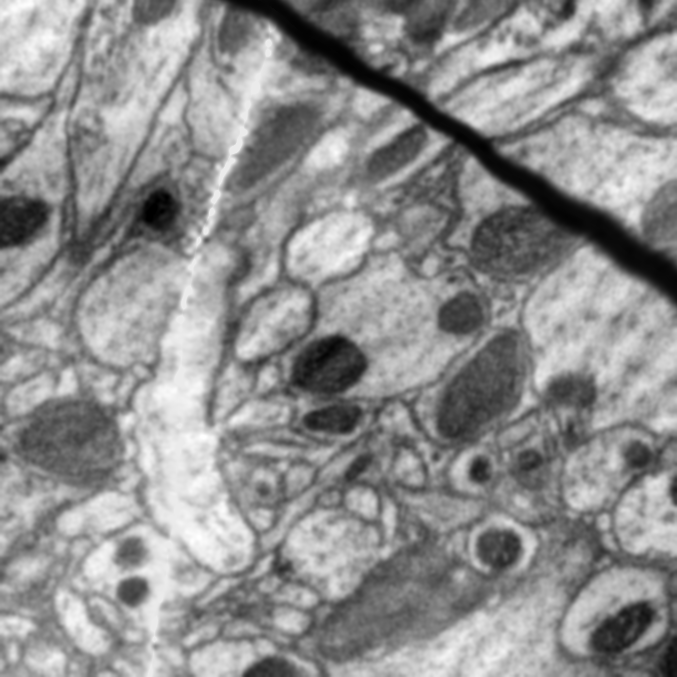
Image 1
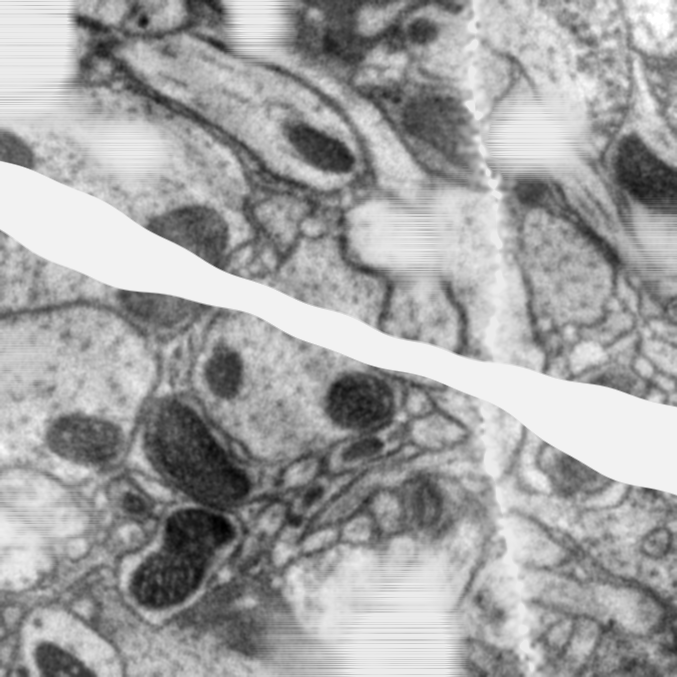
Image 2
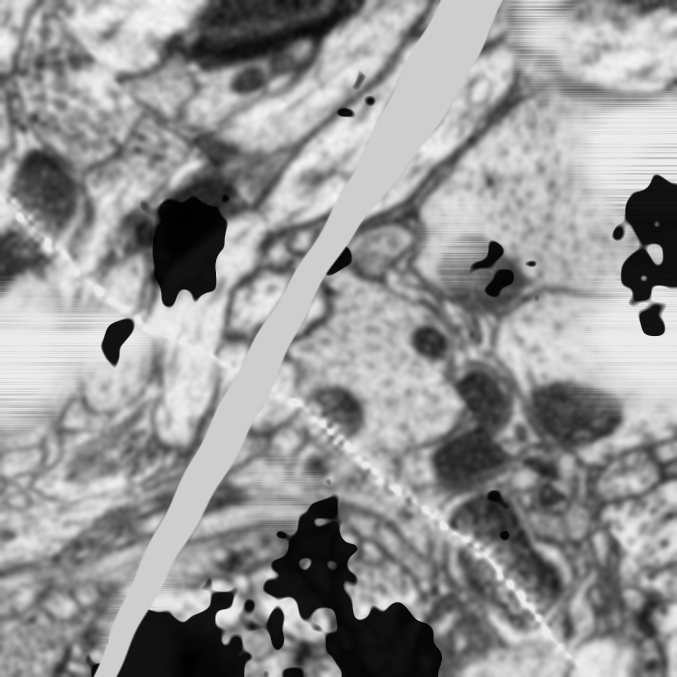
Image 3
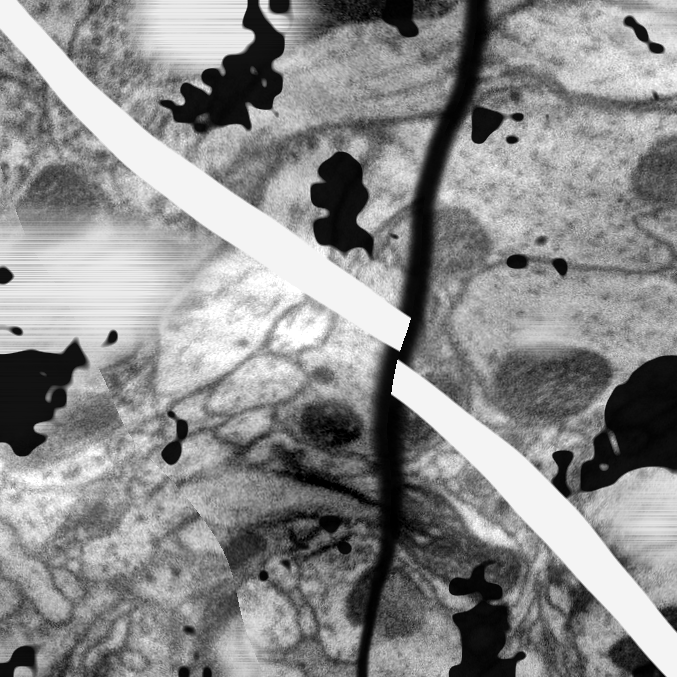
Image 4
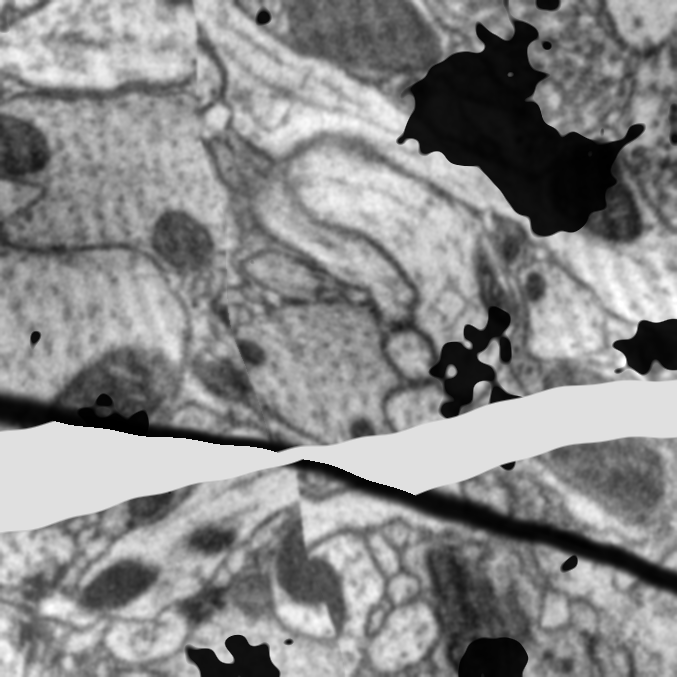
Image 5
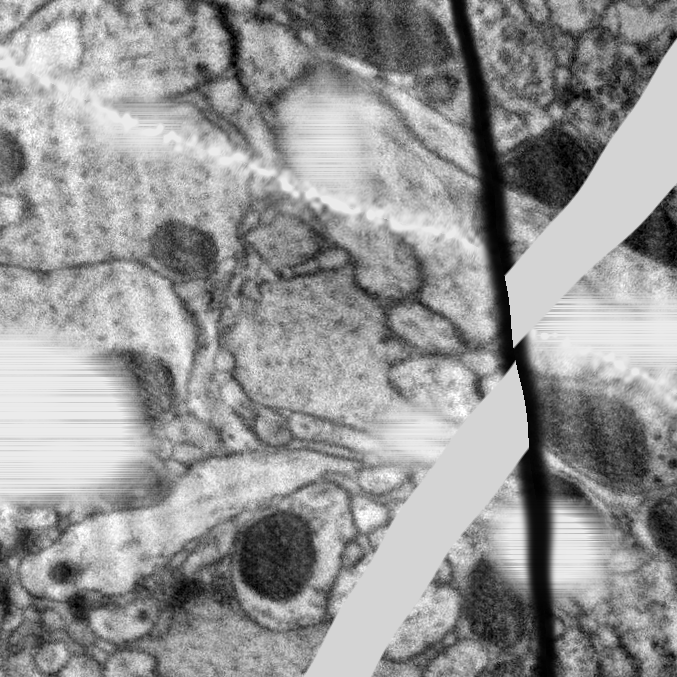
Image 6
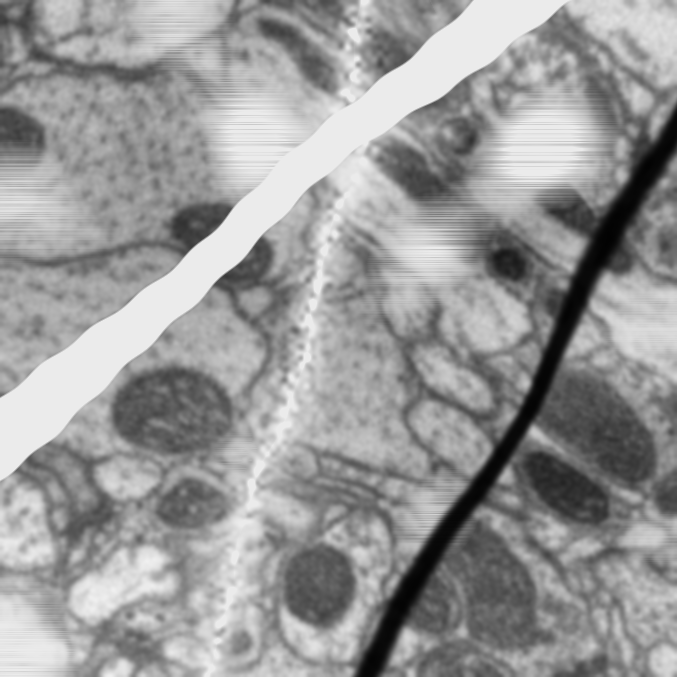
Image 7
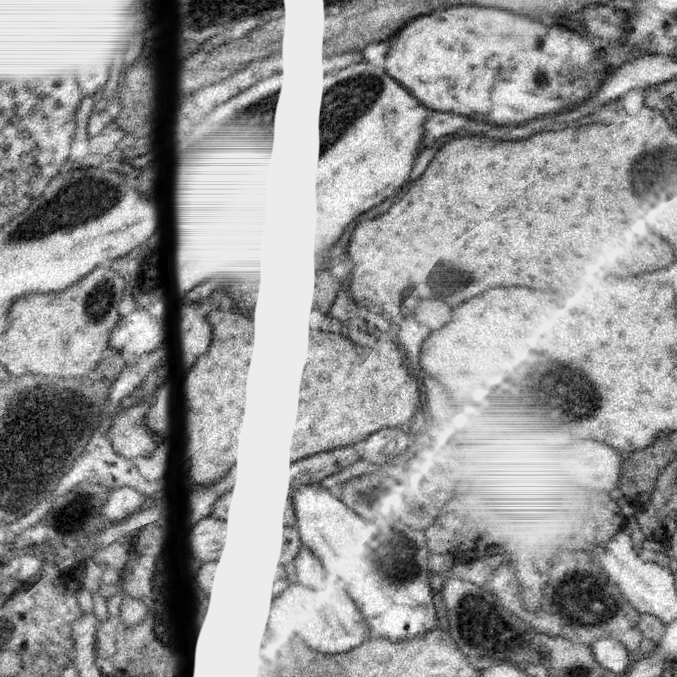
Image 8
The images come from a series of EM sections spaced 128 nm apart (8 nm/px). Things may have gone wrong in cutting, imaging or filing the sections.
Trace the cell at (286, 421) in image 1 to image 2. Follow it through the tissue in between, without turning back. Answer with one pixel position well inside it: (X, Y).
(432, 433)

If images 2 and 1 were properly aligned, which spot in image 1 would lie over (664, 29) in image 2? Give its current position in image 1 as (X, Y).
(44, 52)

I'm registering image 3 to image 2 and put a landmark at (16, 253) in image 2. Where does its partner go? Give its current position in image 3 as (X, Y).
(630, 245)

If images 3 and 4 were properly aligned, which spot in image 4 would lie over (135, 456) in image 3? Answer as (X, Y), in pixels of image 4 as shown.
(123, 444)

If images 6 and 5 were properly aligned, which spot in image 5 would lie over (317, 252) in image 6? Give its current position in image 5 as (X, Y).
(339, 289)

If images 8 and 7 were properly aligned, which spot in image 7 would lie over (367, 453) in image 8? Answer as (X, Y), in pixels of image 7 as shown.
(319, 467)

